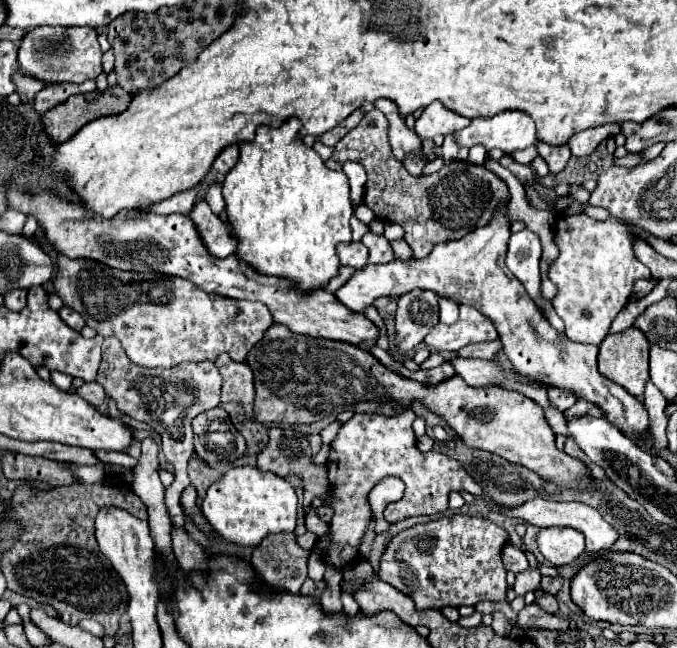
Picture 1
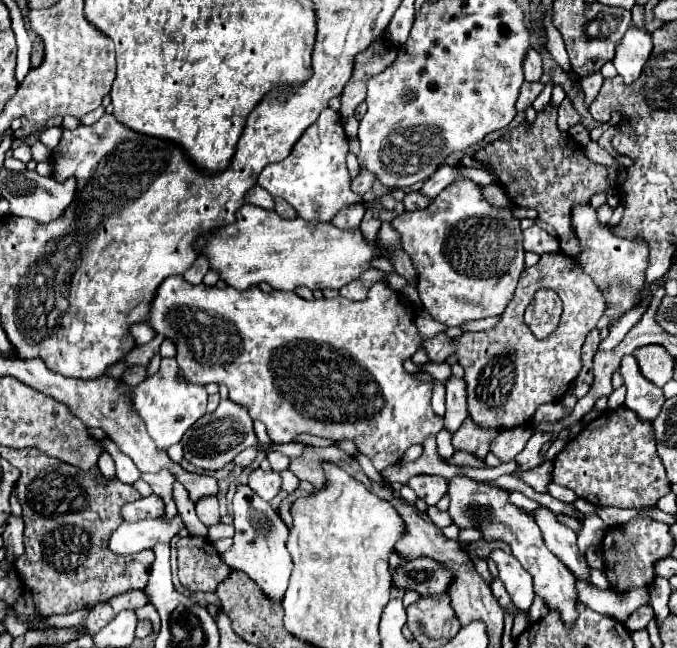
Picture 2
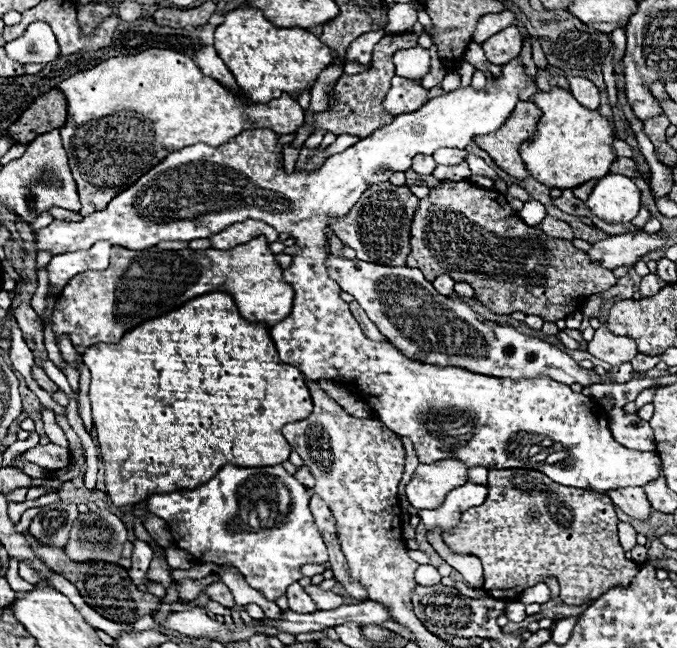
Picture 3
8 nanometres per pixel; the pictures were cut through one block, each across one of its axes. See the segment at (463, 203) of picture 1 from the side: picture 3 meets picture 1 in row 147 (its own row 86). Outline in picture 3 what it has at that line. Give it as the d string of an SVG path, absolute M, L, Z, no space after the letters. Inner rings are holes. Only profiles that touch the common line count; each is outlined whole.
M386 34L374 48L374 58L372 58L372 68L356 74L356 76L348 76L342 74L334 86L334 94L336 94L336 106L332 110L326 110L322 114L316 114L312 120L312 130L324 130L324 132L332 132L332 134L354 134L354 136L370 136L370 132L374 132L376 128L380 128L380 124L386 124L388 120L392 120L392 116L388 116L388 112L384 112L382 108L382 100L390 88L390 78L394 76L394 64L392 64L392 52L404 50L404 48L412 48L416 46L418 36L416 34Z

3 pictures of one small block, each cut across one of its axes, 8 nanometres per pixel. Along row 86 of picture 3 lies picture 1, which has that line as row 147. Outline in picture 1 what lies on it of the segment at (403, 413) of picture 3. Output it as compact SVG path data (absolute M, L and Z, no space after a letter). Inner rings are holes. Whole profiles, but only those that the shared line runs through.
M518 110L500 112L492 118L476 118L468 128L454 134L458 146L472 148L482 144L486 150L500 148L504 152L516 152L536 144L536 126L532 118Z

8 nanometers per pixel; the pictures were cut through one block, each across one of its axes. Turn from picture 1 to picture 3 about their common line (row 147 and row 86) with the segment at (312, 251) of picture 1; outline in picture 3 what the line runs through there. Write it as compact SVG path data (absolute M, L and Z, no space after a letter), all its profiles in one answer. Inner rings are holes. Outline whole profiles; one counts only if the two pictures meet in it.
M236 8L224 14L224 22L214 32L214 48L218 56L224 60L224 64L234 74L240 90L252 100L252 102L268 102L272 98L278 98L280 94L298 96L308 84L312 84L318 74L332 64L332 52L326 44L318 40L312 32L304 28L276 28L270 20L262 16L262 10L258 8Z

